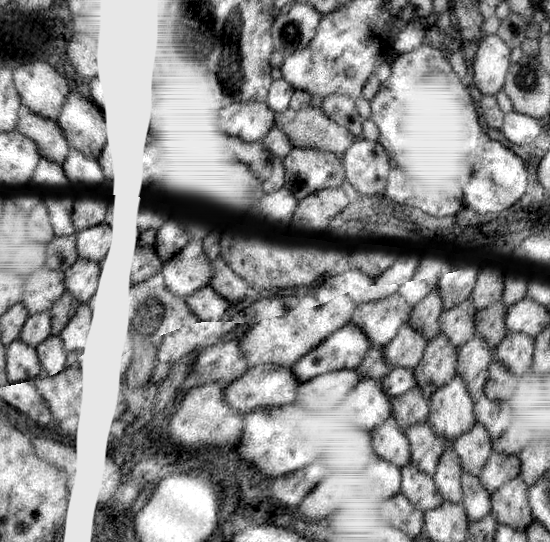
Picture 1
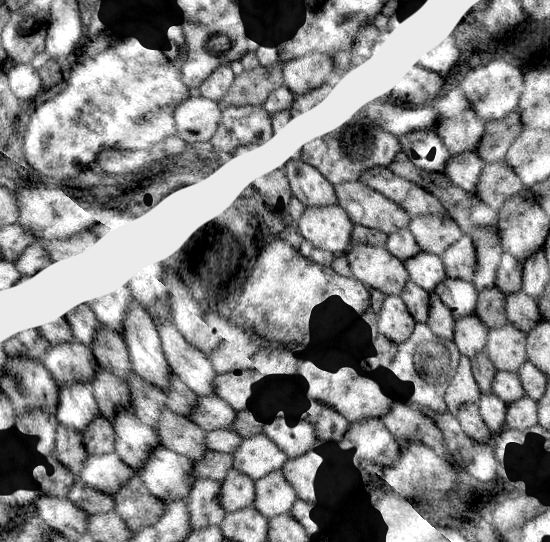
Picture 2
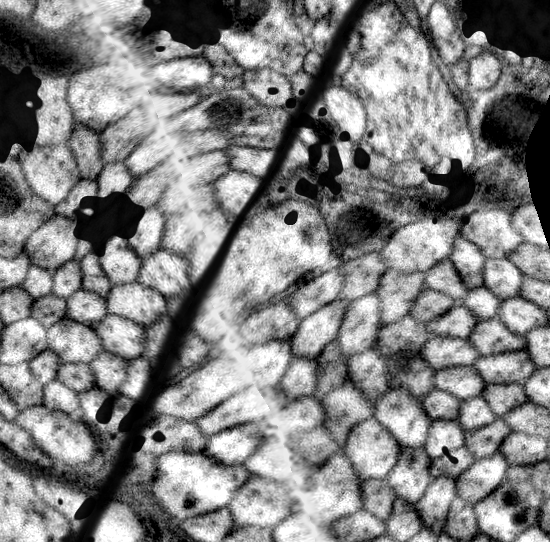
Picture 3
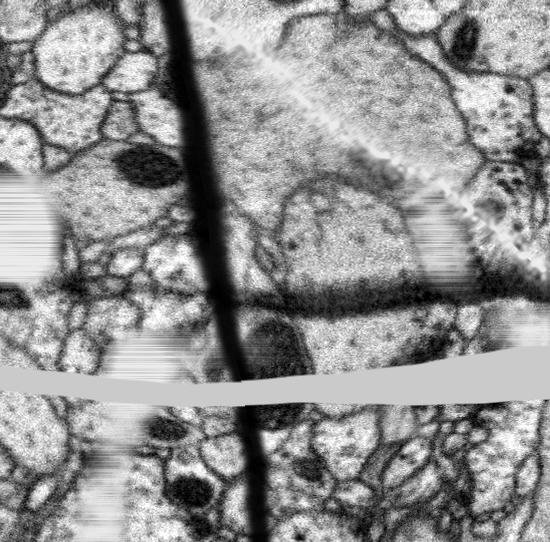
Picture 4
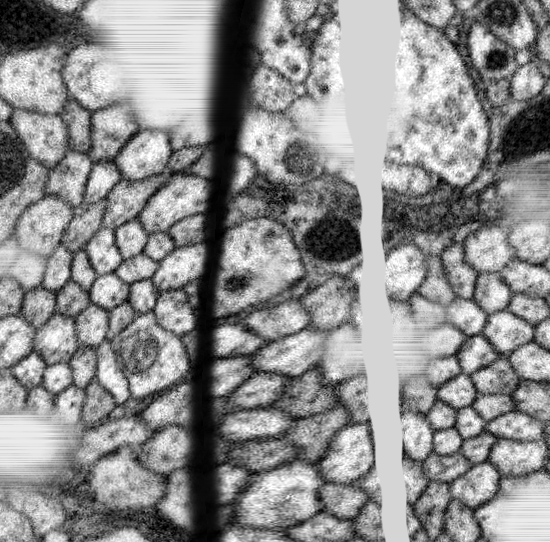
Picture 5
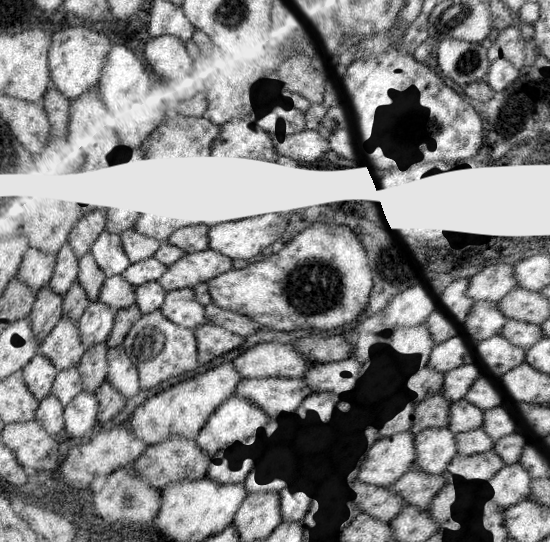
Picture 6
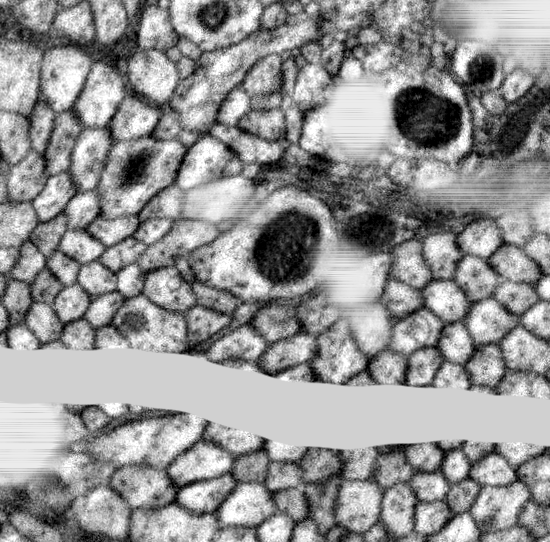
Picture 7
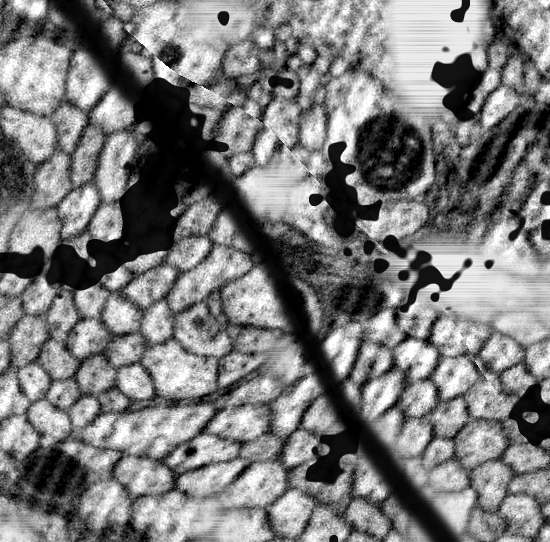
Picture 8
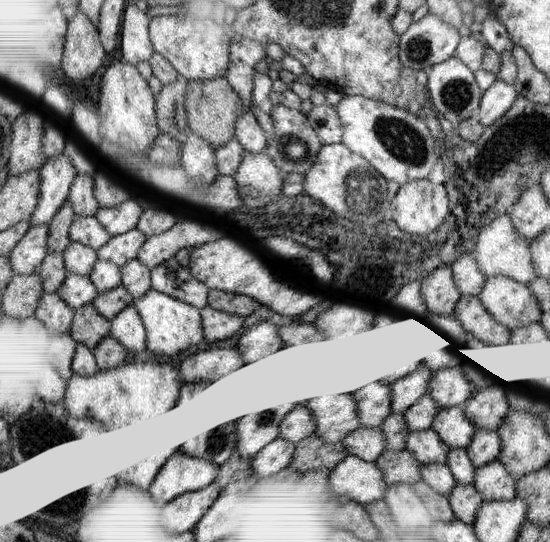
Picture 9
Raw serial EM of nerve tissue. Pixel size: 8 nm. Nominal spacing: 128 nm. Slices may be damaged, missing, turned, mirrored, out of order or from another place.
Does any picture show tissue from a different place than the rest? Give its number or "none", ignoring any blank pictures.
4

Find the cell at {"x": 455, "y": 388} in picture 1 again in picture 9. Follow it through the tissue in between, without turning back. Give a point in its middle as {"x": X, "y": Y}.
{"x": 358, "y": 479}

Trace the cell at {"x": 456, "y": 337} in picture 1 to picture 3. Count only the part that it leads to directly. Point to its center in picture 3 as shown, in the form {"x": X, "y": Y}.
{"x": 368, "y": 371}

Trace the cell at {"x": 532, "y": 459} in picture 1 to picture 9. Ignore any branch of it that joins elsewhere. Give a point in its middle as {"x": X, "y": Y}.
{"x": 460, "y": 541}

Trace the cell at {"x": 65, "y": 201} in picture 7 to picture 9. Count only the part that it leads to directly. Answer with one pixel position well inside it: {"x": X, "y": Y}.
{"x": 58, "y": 177}

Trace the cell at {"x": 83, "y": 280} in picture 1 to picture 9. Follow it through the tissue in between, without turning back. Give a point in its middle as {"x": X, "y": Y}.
{"x": 78, "y": 291}

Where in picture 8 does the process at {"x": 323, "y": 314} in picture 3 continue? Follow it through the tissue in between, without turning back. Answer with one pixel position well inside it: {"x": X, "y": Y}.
{"x": 301, "y": 394}

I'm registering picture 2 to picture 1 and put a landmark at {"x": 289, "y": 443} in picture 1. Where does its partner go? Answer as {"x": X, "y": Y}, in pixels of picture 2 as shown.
{"x": 307, "y": 470}

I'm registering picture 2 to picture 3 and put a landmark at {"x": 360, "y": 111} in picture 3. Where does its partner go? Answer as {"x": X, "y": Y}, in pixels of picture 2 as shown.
{"x": 185, "y": 117}

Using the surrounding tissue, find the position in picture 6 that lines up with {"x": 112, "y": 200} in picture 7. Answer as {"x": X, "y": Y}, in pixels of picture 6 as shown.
{"x": 137, "y": 222}

